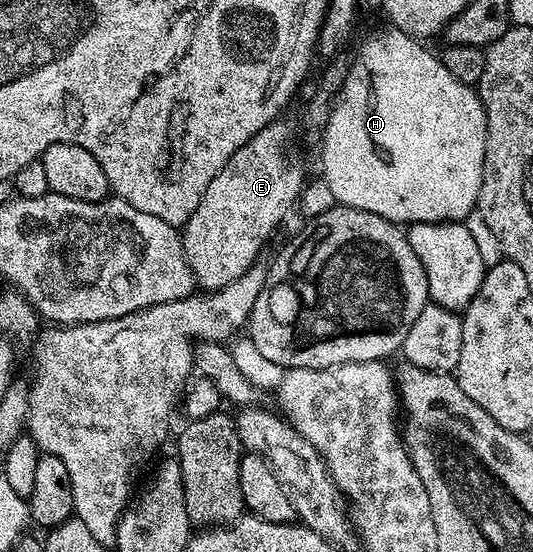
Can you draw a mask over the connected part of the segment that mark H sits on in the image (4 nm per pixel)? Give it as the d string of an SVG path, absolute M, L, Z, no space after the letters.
M394 28L375 30L359 46L355 59L350 59L347 75L339 95L335 98L333 112L329 112L329 124L325 124L325 132L321 139L323 146L323 178L327 181L327 190L334 201L341 206L361 208L365 212L373 212L385 220L396 224L412 222L463 222L467 215L476 209L481 180L483 179L483 161L485 160L485 140L487 139L487 121L485 108L481 104L478 93L472 87L461 84L449 68L435 55L426 50L424 43L418 38L411 38L405 32Z

